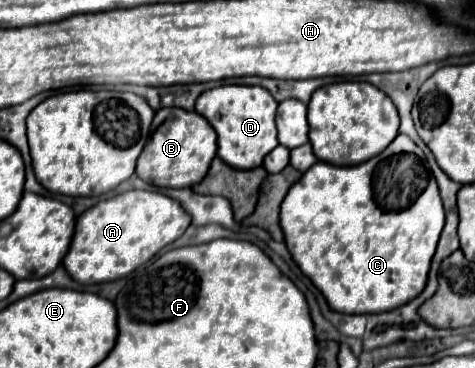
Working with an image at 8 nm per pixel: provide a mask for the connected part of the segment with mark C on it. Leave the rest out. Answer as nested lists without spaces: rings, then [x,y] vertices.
[[[400,133],[380,155],[366,163],[354,167],[336,167],[322,161],[314,163],[314,167],[310,167],[310,171],[306,171],[284,197],[280,207],[280,227],[286,247],[300,271],[326,297],[332,311],[346,315],[384,313],[412,301],[422,293],[428,279],[430,261],[444,227],[444,207],[438,185],[434,179],[428,183],[422,163],[422,149],[416,147],[408,135]]]

